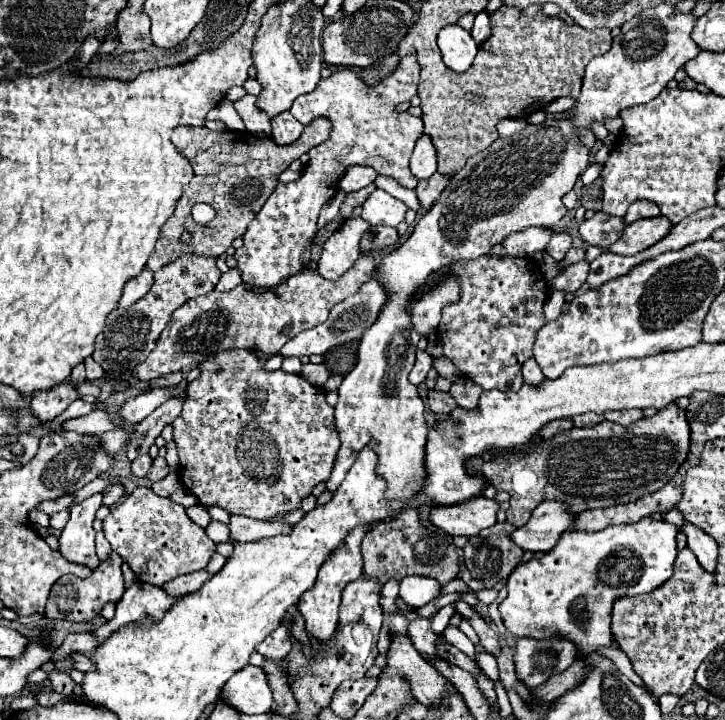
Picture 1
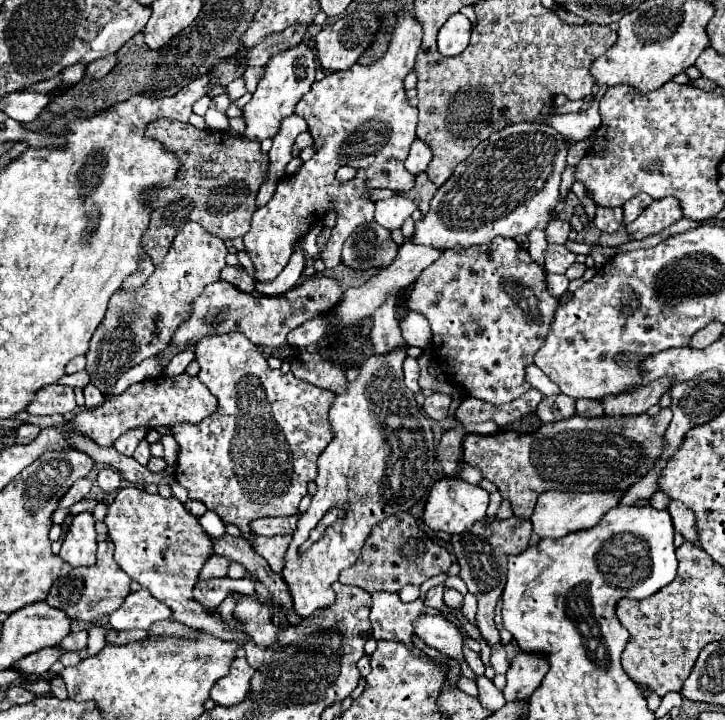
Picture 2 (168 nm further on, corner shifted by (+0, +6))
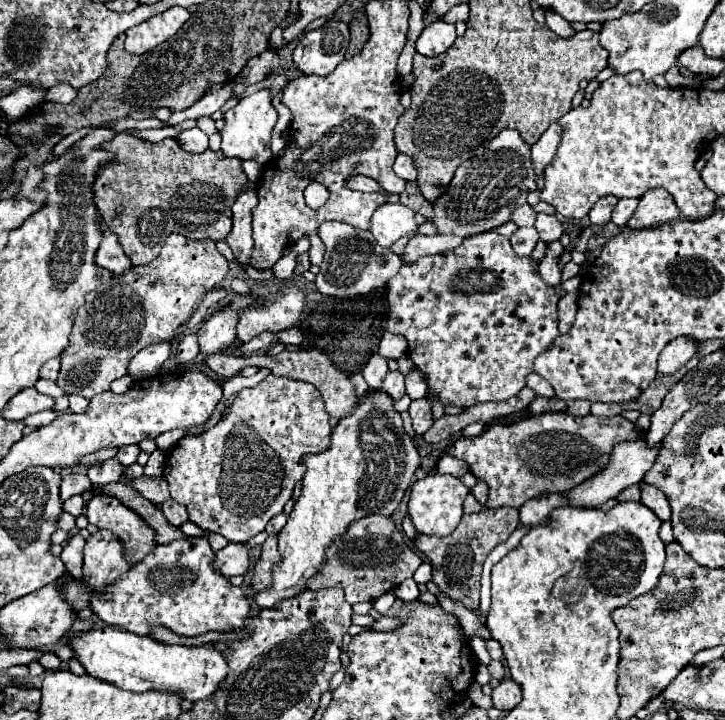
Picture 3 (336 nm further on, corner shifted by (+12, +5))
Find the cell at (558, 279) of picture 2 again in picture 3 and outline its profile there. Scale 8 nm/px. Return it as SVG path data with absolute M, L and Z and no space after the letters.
M556 240L552 244L548 244L548 254L546 258L540 262L540 268L538 268L538 274L544 278L544 282L552 288L556 288L560 284L560 268L558 268L558 260L560 260L560 254L564 252L564 246Z

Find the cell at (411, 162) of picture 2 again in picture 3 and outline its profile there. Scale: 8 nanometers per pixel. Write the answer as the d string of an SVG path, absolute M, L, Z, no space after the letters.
M398 152L398 156L396 156L394 172L396 172L400 178L404 178L404 180L416 180L416 176L418 176L412 158L410 158L408 154L402 154L402 152Z

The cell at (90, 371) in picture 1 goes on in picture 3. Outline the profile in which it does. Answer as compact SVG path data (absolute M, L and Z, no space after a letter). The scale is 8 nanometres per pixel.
M38 380L34 388L36 388L38 392L42 392L42 394L48 394L48 396L54 396L54 398L60 398L60 396L66 394L66 392L64 392L56 382L52 382L52 380Z

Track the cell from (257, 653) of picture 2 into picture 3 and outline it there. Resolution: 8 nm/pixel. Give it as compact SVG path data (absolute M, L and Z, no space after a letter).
M96 494L86 504L86 516L90 524L110 530L122 542L124 558L132 564L144 560L158 546L156 530L114 496Z

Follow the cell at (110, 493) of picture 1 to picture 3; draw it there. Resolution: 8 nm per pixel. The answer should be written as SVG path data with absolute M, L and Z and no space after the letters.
M112 458L112 460L106 460L102 464L90 466L88 468L88 478L96 486L106 486L110 482L118 482L122 472L124 472L124 466L120 466L120 462L116 458Z

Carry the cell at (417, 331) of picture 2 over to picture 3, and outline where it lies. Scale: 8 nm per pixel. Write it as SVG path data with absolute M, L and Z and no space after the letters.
M386 332L384 336L382 336L382 342L380 342L380 348L378 348L378 352L382 354L382 356L386 356L386 358L400 358L400 356L404 356L408 350L408 342L400 336L400 334L392 334L392 332Z

